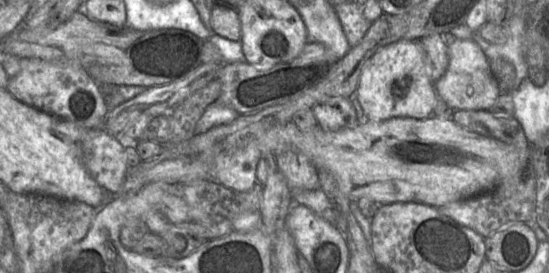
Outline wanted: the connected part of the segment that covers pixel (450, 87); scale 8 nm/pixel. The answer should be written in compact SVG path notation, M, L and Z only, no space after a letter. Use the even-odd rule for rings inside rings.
M447 36L449 63L445 73L434 83L439 99L454 110L489 110L502 93L493 76L488 57L472 39L459 39Z

